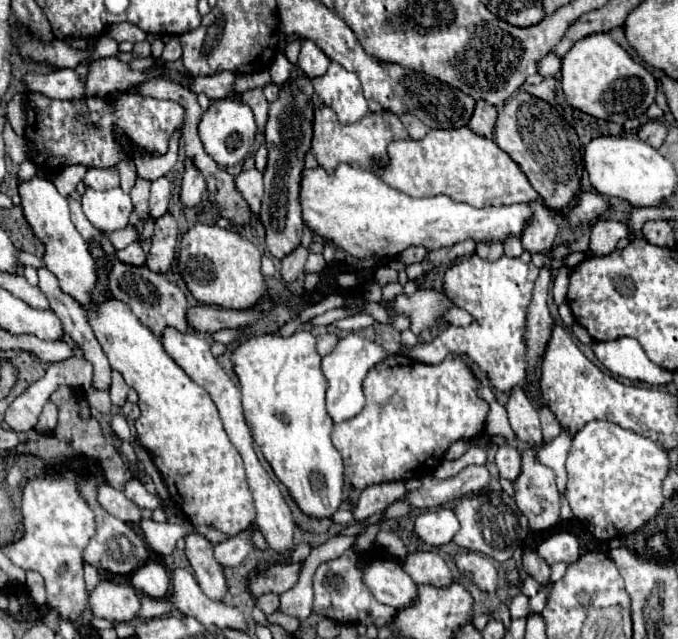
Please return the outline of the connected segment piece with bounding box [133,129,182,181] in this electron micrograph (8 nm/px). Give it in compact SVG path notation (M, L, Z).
M177 129L169 141L169 151L165 155L149 155L145 151L135 151L133 161L137 167L137 175L145 181L155 181L171 171L177 161L177 141L181 137L181 129Z

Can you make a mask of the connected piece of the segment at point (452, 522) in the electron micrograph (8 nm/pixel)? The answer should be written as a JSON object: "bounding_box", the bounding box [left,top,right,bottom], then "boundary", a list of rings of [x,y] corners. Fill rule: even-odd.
{"bounding_box":[415,507,459,547],"boundary":[[[439,507],[437,511],[423,511],[415,517],[415,533],[431,547],[441,547],[453,539],[459,529],[457,517],[451,509]]]}

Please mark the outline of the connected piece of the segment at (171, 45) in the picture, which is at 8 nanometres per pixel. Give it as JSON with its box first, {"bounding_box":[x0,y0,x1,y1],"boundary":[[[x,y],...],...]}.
{"bounding_box":[161,35,183,63],"boundary":[[[175,35],[175,37],[171,37],[171,39],[167,41],[165,51],[163,51],[163,55],[161,55],[161,61],[163,61],[163,63],[177,61],[177,59],[181,57],[181,53],[183,53],[183,49],[181,49],[181,41],[179,41],[179,37]]]}

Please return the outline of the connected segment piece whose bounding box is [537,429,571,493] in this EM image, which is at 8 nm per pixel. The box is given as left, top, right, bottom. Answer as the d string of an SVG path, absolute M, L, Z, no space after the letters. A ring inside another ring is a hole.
M567 429L561 431L561 435L557 439L553 439L551 443L547 443L545 447L539 449L537 459L541 463L545 463L547 467L553 467L555 475L557 475L557 489L561 493L565 493L567 489L567 471L565 471L565 457L571 445L571 435Z

